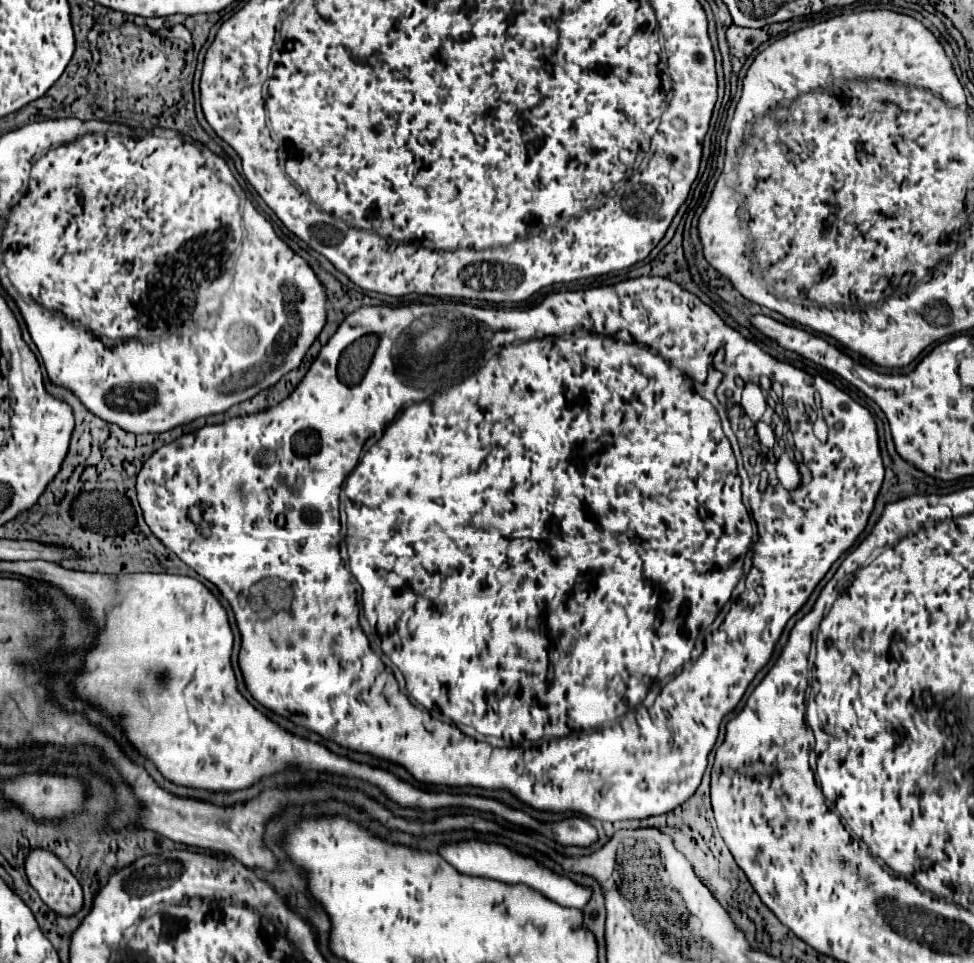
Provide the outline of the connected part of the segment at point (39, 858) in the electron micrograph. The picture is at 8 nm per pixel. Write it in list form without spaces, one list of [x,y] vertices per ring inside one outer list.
[[[35,848],[25,856],[25,874],[41,900],[63,916],[73,916],[83,906],[83,890],[71,870],[49,850]]]

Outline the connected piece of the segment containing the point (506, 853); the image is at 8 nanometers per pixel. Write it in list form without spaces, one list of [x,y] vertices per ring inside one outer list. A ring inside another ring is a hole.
[[[463,842],[463,844],[449,844],[441,848],[441,856],[455,866],[459,872],[469,874],[469,876],[481,876],[481,878],[491,878],[491,880],[499,880],[505,884],[525,884],[537,892],[541,892],[545,898],[555,900],[561,906],[567,908],[583,908],[589,900],[589,890],[575,886],[569,878],[565,876],[557,876],[551,870],[543,868],[541,864],[537,864],[533,858],[525,858],[519,856],[515,852],[511,852],[509,848],[501,846],[501,844],[493,844],[493,842]]]

